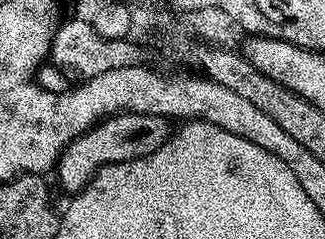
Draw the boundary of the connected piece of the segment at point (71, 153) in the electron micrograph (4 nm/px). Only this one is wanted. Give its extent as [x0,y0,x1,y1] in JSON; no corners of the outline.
[56,112,171,194]

